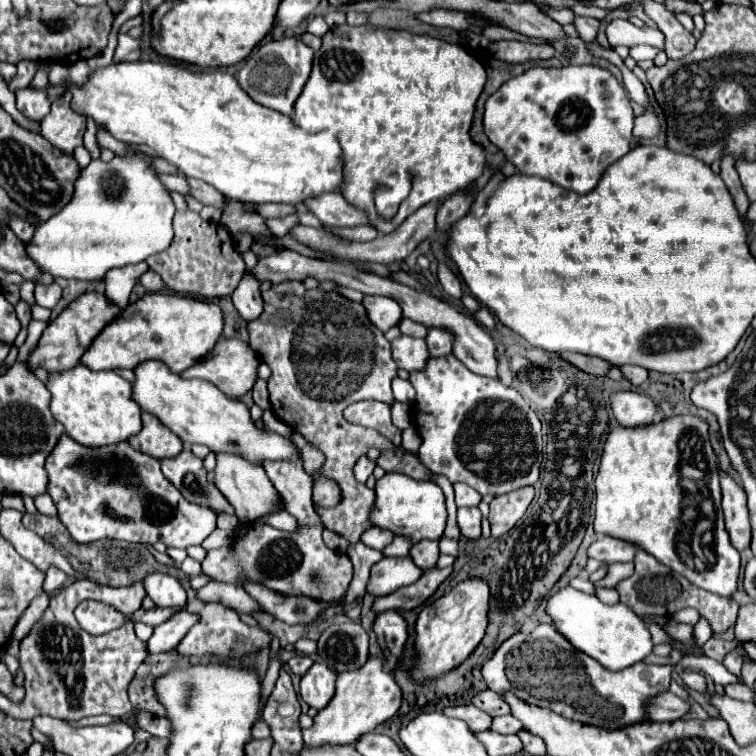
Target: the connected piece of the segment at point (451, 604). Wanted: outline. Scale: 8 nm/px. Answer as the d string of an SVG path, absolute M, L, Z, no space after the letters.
M468 578L456 584L450 592L426 604L416 620L416 650L418 664L412 670L414 678L424 684L430 678L442 676L444 672L456 668L470 656L470 652L480 644L488 626L490 608L490 586L484 578Z

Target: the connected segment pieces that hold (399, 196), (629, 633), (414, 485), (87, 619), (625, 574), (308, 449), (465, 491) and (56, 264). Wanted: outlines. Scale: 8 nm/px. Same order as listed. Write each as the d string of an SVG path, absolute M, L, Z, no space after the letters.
M400 172L392 176L392 180L394 180L392 188L380 188L376 192L376 210L386 220L390 220L396 214L398 204L406 198L406 192L410 192L412 176L408 176L406 172Z
M572 586L560 588L546 602L546 614L552 618L554 628L580 652L598 660L608 670L622 670L642 662L652 652L652 636L648 624L640 620L626 604L602 604L596 596L574 590Z
M384 474L376 482L376 500L370 510L370 522L378 528L394 532L394 536L406 536L412 544L420 540L438 540L446 526L444 494L432 482L408 478L404 474Z
M84 600L76 608L76 620L88 634L104 634L112 628L118 628L124 622L124 616L120 616L120 612L116 612L108 604Z
M633 562L611 564L604 579L595 585L604 588L614 588L618 582L630 577L634 573Z
M293 429L292 440L295 442L296 446L302 452L302 458L304 458L304 468L308 474L314 474L322 468L324 464L324 454L318 452L312 444L305 440L296 430Z
M456 482L454 492L456 492L456 504L458 506L478 506L482 500L482 496L464 482Z
M116 156L112 162L92 160L90 166L82 168L80 180L76 180L76 196L72 202L64 206L62 212L38 226L34 238L26 244L26 254L36 262L40 272L46 272L54 278L100 280L110 268L144 262L148 256L166 250L174 236L174 212L174 202L152 170L148 156Z

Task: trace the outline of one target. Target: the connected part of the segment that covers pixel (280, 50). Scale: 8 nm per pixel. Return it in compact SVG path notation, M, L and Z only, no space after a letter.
M282 38L262 44L256 52L246 58L242 70L238 72L240 88L258 104L278 110L286 116L294 112L294 102L300 96L312 68L312 48L306 46L300 38Z

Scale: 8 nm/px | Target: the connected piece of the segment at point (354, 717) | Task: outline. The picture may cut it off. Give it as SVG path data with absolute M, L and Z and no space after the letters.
M368 656L366 664L356 670L340 672L336 682L336 694L330 704L318 712L312 728L303 729L306 746L322 744L354 744L356 738L372 732L378 724L392 718L402 704L402 690L394 676L384 670L384 658Z

